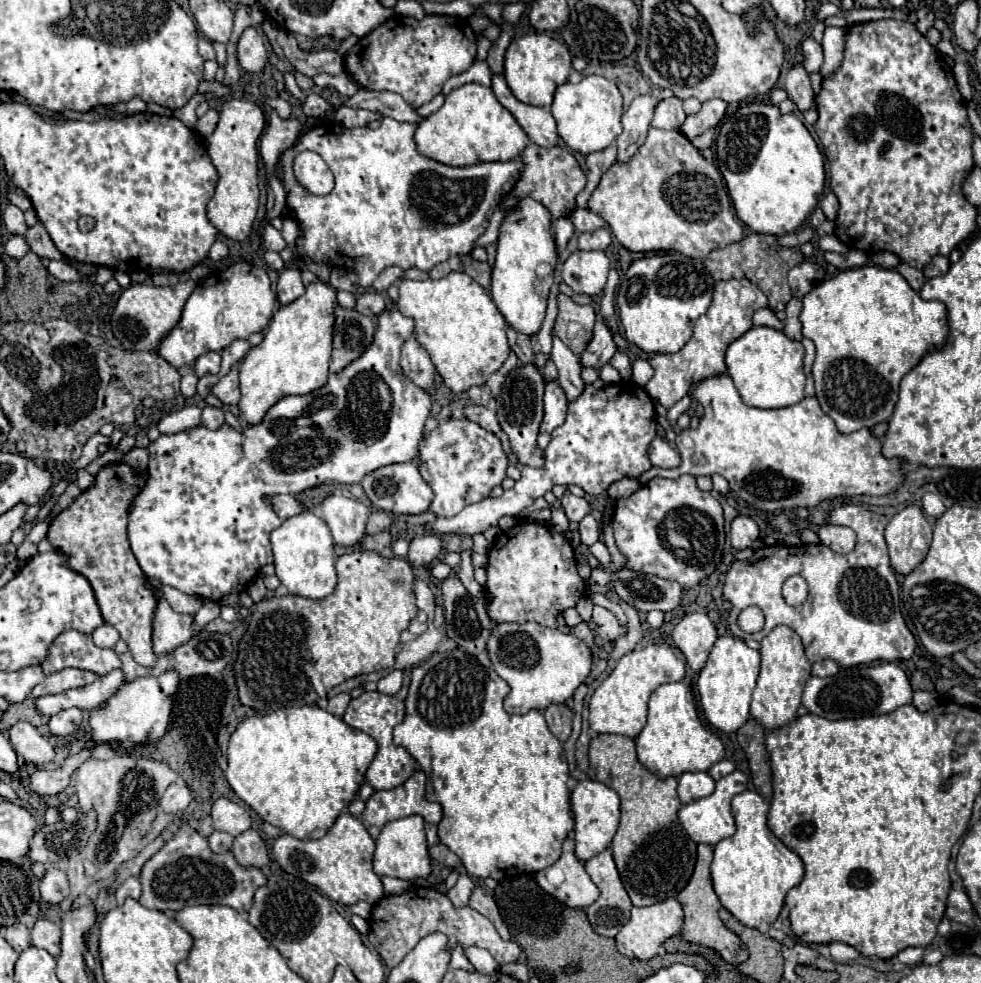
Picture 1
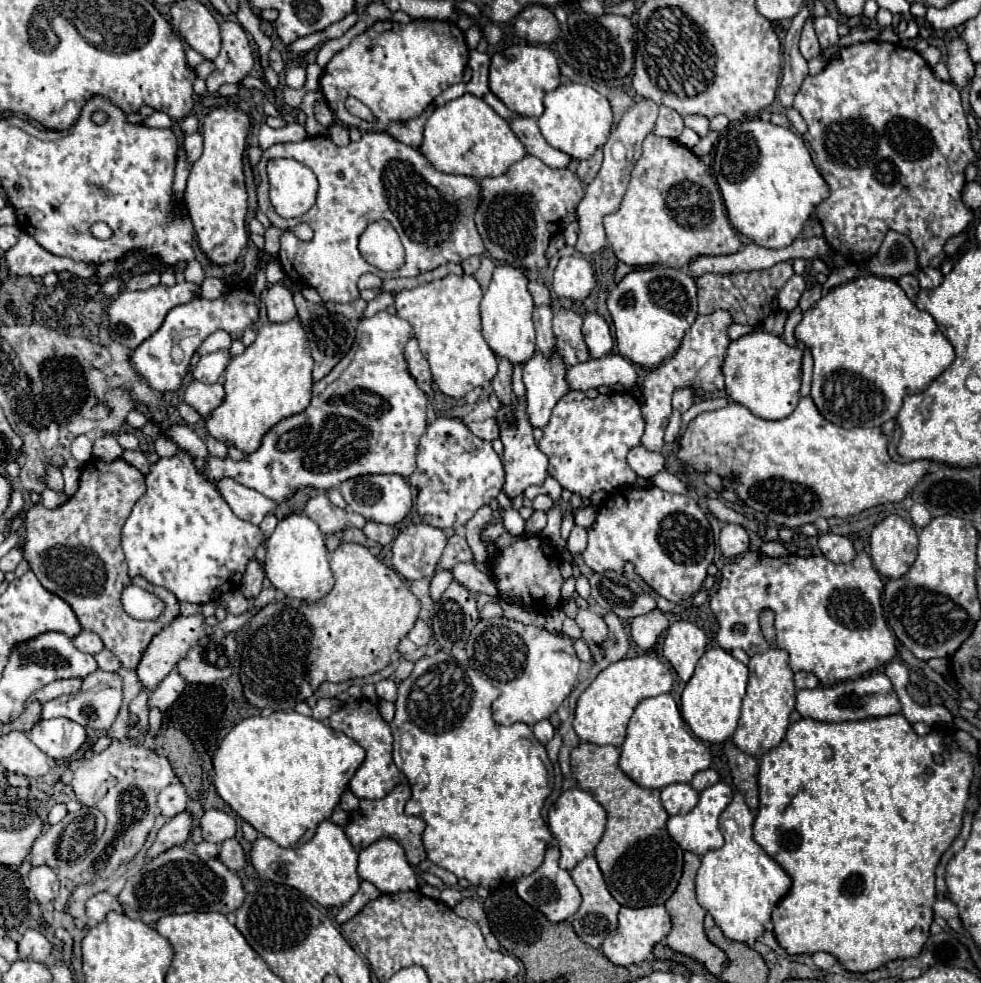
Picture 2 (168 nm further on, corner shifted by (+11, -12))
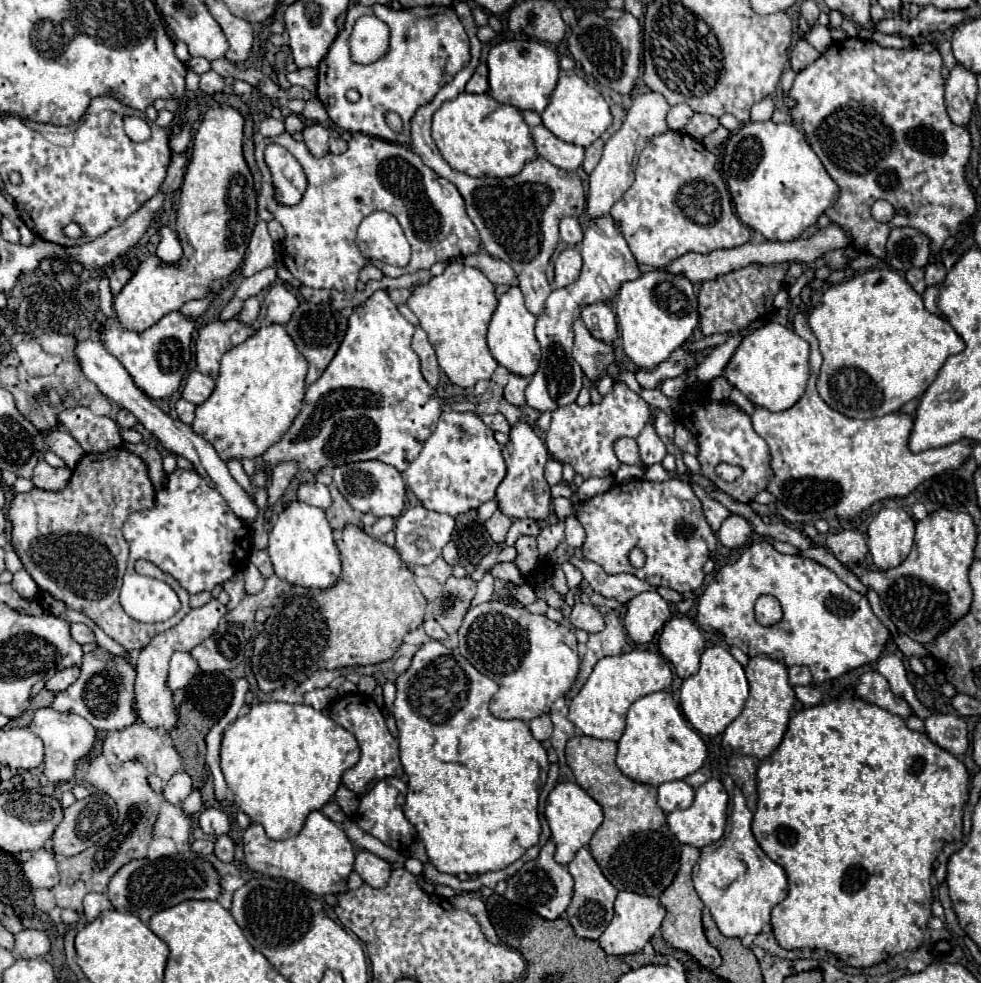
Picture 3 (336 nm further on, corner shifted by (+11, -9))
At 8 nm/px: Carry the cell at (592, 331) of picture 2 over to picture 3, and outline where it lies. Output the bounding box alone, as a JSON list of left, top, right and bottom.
[582,303,616,343]

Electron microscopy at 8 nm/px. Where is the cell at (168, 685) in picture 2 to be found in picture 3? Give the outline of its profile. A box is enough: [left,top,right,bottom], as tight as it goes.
[168,651,198,691]

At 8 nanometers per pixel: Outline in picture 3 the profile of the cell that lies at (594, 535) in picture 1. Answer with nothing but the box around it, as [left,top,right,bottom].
[566,517,584,547]

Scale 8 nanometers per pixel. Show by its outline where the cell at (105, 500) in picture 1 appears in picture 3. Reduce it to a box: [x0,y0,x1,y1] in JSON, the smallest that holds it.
[8,447,192,651]

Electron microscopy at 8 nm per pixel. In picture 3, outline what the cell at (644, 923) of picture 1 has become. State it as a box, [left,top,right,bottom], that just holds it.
[598,891,666,955]

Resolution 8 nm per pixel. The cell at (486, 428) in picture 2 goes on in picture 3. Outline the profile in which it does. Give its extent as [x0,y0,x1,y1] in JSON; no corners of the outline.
[482,413,510,433]

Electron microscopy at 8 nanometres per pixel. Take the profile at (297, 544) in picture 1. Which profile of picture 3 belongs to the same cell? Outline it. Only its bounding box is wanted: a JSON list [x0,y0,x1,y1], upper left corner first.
[268,501,340,587]

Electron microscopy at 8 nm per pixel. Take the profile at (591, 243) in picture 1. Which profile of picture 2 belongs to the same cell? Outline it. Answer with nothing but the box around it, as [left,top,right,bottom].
[576,100,658,254]

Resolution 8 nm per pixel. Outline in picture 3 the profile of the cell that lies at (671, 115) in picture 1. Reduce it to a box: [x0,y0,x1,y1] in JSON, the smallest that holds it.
[668,103,694,133]

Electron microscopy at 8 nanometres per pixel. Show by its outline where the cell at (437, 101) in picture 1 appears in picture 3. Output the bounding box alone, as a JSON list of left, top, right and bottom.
[465,63,488,93]

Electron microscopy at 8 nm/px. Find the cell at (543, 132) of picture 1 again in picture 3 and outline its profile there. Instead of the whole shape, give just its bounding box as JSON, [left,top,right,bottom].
[532,125,584,171]

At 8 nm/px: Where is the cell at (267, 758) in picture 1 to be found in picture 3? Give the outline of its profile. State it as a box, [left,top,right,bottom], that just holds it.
[220,703,360,839]

